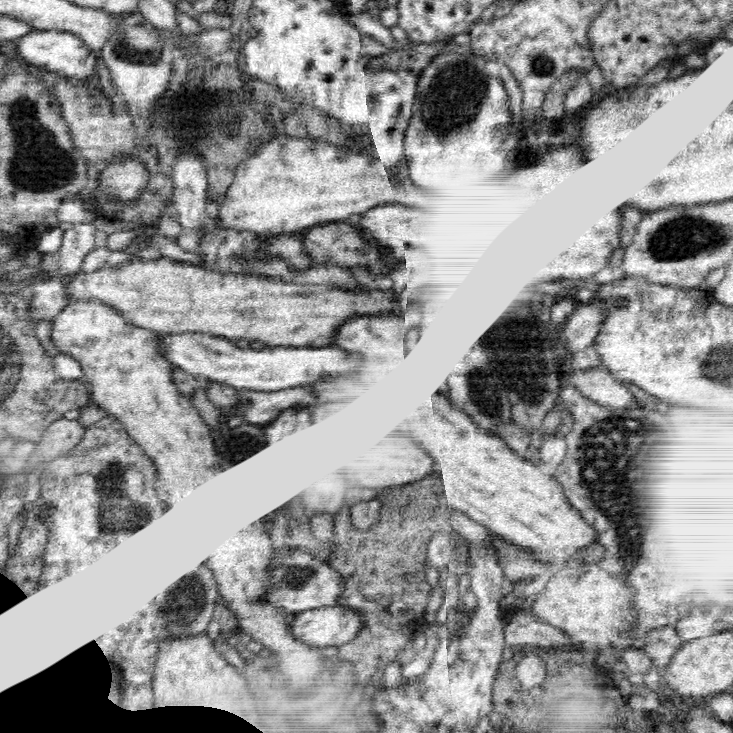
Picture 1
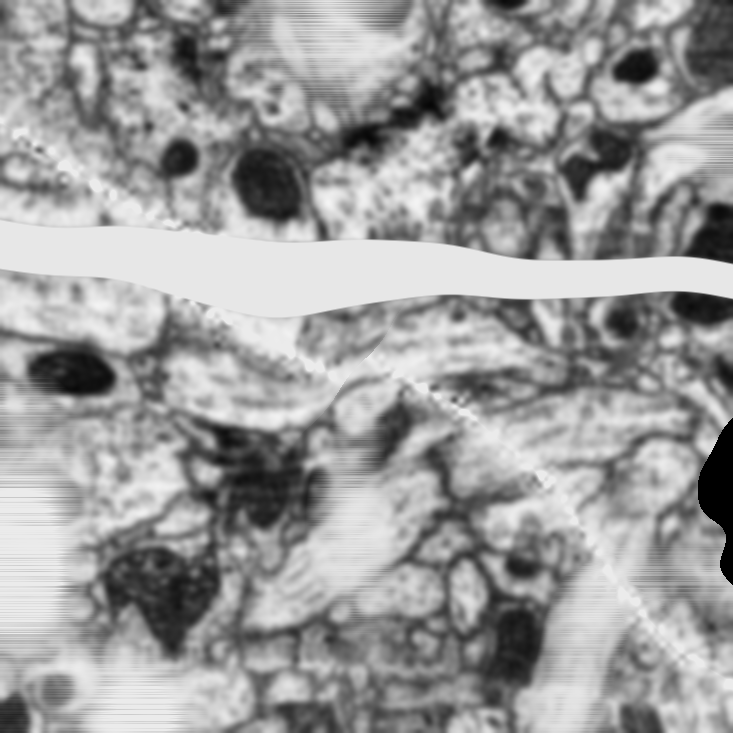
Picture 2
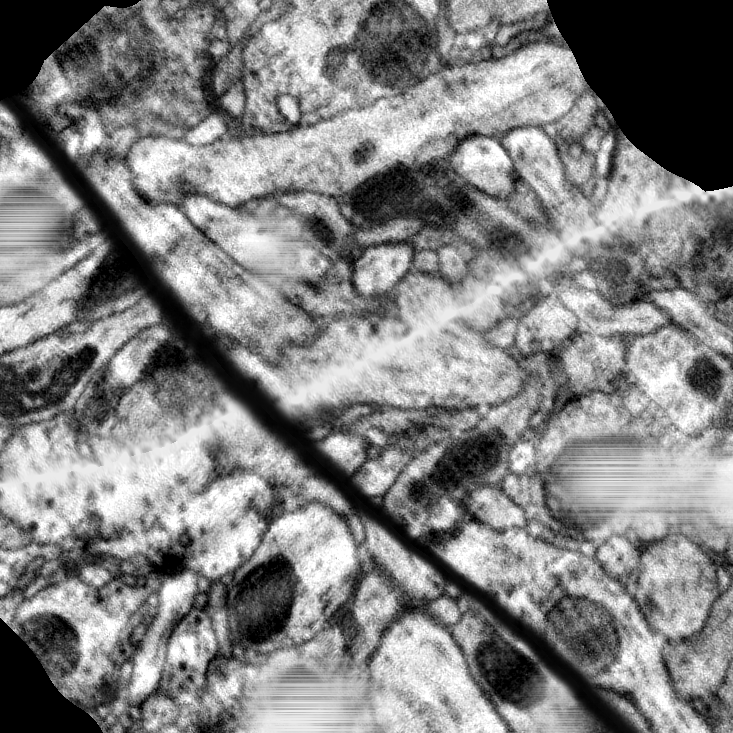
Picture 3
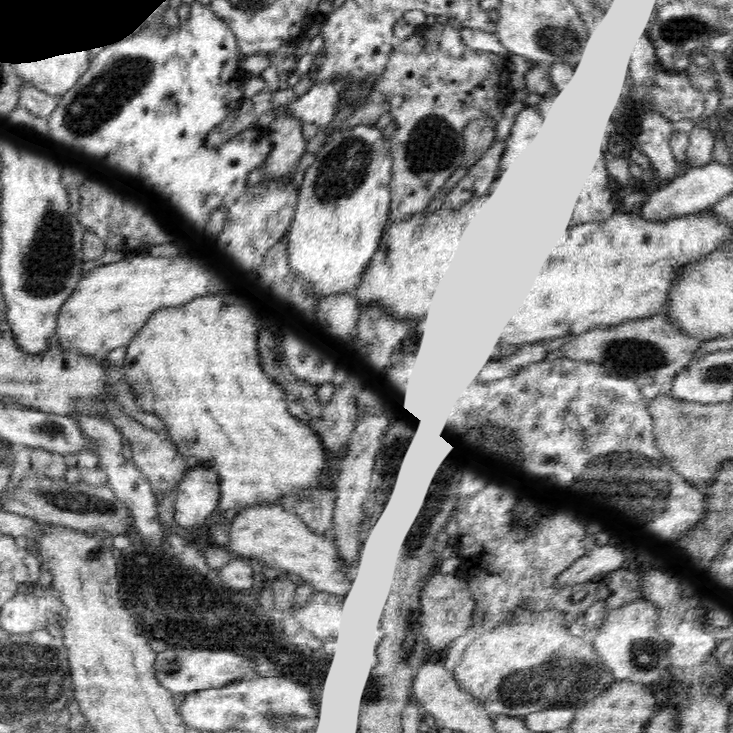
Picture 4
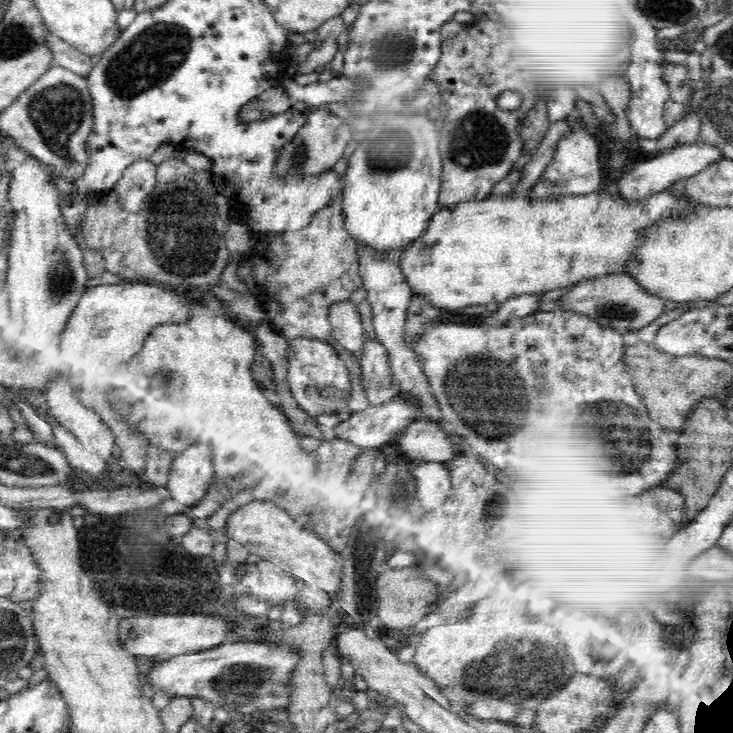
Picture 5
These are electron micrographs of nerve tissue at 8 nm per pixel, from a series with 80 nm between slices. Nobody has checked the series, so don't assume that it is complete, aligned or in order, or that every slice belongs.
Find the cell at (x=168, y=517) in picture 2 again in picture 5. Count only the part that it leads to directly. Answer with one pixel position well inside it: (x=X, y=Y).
(x=423, y=441)

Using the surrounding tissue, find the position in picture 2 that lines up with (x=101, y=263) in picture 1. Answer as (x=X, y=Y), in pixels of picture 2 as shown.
(x=644, y=391)

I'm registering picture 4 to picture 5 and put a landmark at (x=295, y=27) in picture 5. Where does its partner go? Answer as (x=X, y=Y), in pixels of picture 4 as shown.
(x=261, y=39)

